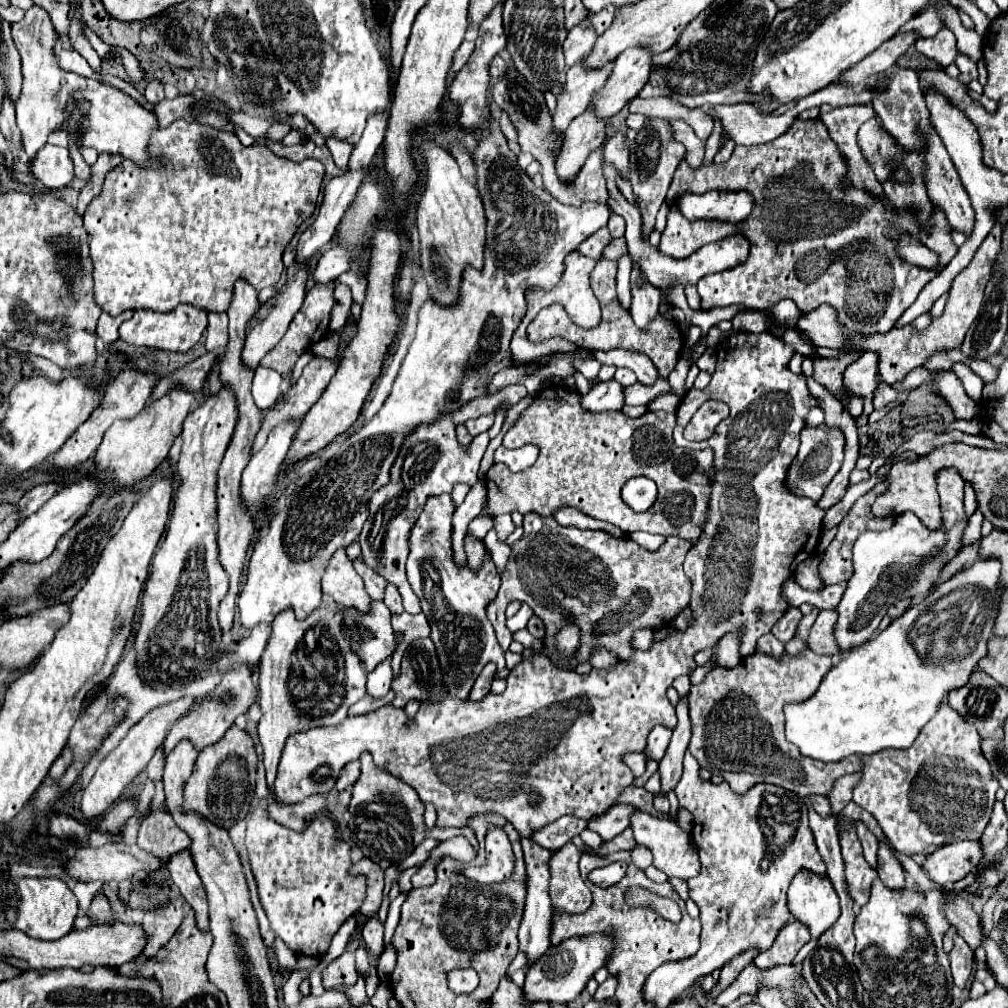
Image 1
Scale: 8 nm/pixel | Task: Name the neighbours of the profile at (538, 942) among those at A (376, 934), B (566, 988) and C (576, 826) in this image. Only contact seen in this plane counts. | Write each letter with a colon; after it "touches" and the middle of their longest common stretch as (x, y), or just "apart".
A: apart
B: touches (540, 955)
C: touches (541, 845)

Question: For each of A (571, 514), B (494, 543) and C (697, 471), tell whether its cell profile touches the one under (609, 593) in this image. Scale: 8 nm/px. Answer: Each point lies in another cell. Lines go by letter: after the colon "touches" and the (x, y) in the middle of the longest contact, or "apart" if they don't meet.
A: touches (586, 530)
B: touches (507, 560)
C: touches (681, 538)

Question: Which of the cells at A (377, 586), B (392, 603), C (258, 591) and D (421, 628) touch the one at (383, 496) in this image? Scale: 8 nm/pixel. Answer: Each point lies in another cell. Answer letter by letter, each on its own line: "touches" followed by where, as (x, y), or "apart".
A: touches (374, 570)
B: touches (398, 593)
C: touches (393, 465)
D: touches (412, 614)

